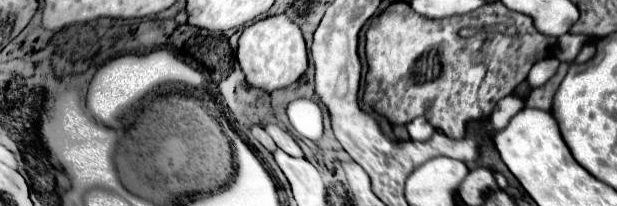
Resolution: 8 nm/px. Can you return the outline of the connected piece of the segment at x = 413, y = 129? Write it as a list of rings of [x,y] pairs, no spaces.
[[[415,118],[407,124],[407,132],[413,140],[429,140],[433,134],[433,126],[429,122],[425,122],[425,118]]]

